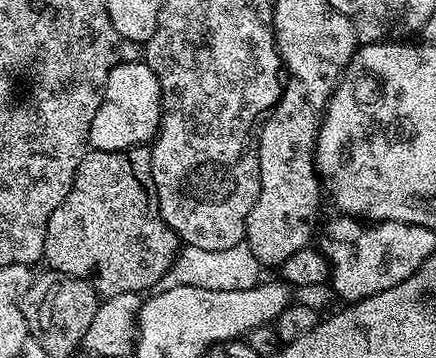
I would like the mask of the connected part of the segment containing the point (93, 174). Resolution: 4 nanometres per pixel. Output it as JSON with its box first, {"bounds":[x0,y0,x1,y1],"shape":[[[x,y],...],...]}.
{"bounds":[44,150,178,297],"shape":[[[147,150],[93,151],[82,157],[70,193],[54,209],[46,229],[44,259],[53,271],[84,279],[100,297],[118,293],[147,292],[155,288],[176,259],[178,240],[160,216],[156,186],[152,180],[152,157]]]}

